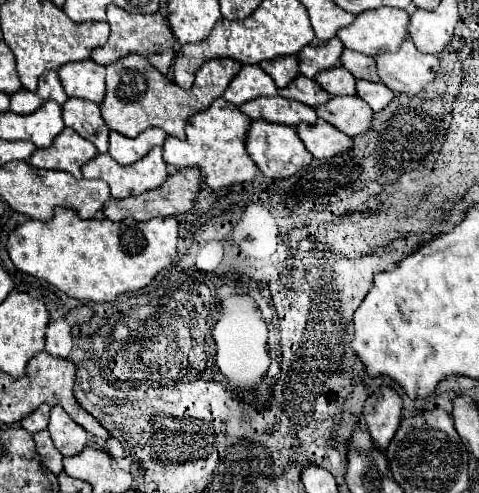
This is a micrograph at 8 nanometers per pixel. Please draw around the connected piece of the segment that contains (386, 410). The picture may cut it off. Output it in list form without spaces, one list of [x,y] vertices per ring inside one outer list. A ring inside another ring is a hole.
[[[381,386],[365,402],[363,418],[369,426],[371,438],[375,440],[375,444],[381,450],[387,448],[387,444],[391,442],[393,434],[399,428],[401,408],[403,408],[403,402],[401,402],[399,394],[387,386]]]

